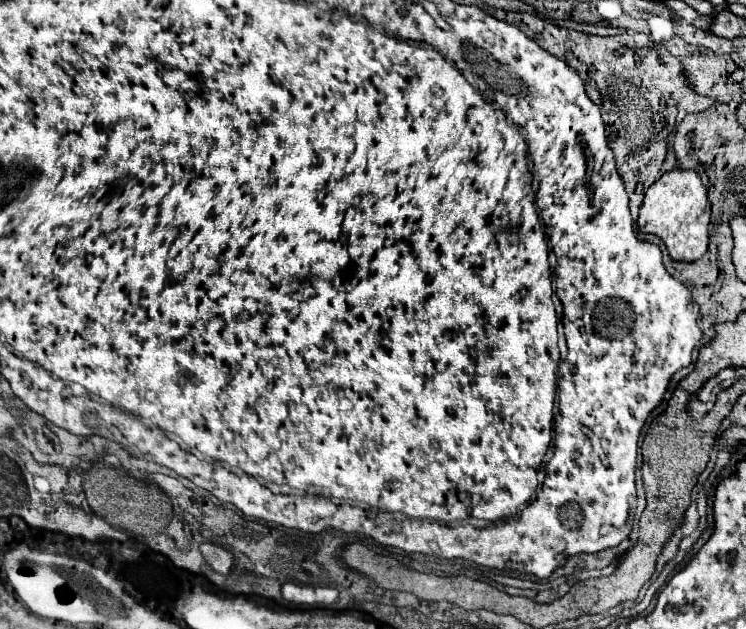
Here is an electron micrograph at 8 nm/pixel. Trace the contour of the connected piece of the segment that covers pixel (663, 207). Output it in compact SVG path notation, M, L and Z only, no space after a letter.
M671 170L665 172L663 178L659 178L645 192L637 226L641 232L657 234L665 242L669 256L673 260L693 262L707 252L709 222L711 222L711 202L707 196L707 186L701 182L697 172Z

